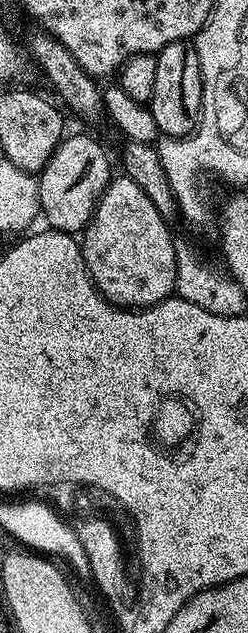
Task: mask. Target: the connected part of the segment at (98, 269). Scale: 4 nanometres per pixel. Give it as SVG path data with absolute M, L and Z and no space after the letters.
M125 176L111 177L90 223L80 234L84 264L94 286L115 306L155 306L175 293L178 250L167 219L156 212L156 204Z

